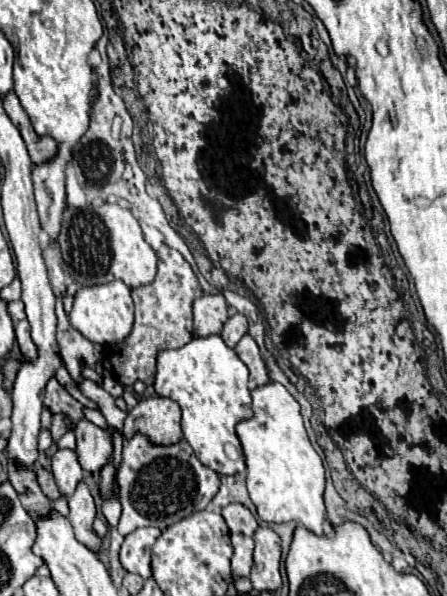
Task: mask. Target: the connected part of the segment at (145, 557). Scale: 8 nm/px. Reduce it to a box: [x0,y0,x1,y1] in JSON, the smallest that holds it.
[120,528,160,578]

